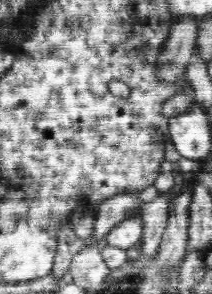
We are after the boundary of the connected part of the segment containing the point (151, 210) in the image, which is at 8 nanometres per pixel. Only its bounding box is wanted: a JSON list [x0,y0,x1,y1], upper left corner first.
[137,195,171,256]

